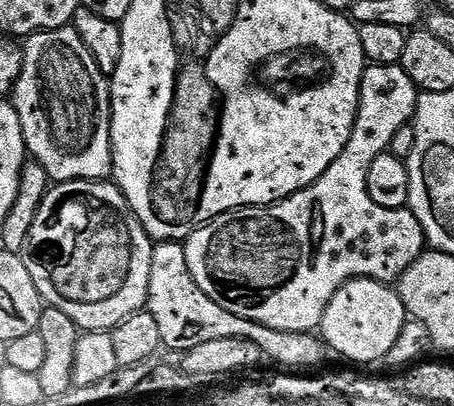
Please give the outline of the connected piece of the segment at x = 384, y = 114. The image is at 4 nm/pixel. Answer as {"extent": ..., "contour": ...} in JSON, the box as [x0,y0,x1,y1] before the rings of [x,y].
{"extent":[184,64,426,334],"contour":[[[369,64],[363,74],[361,101],[357,107],[357,117],[355,118],[351,138],[347,142],[343,154],[339,154],[339,158],[335,158],[335,162],[331,162],[331,166],[316,182],[285,200],[277,201],[272,207],[234,208],[232,212],[224,212],[223,215],[216,216],[215,219],[201,225],[200,228],[195,228],[189,239],[184,241],[189,273],[195,278],[199,290],[203,290],[203,294],[207,294],[207,298],[211,298],[216,304],[223,306],[223,310],[231,310],[231,314],[235,314],[239,318],[254,320],[257,324],[262,324],[271,330],[279,330],[280,332],[308,332],[313,334],[320,329],[323,314],[327,310],[331,298],[335,298],[335,294],[348,280],[379,280],[382,284],[388,285],[400,281],[402,274],[421,257],[422,252],[426,251],[425,231],[421,223],[415,218],[415,214],[410,212],[408,207],[384,208],[383,206],[375,206],[375,202],[371,202],[371,194],[367,194],[367,170],[371,170],[371,162],[375,162],[377,156],[386,152],[391,138],[395,138],[395,130],[399,130],[404,124],[410,123],[416,117],[418,95],[419,89],[415,86],[415,82],[411,82],[411,78],[402,70],[400,64]]]}

